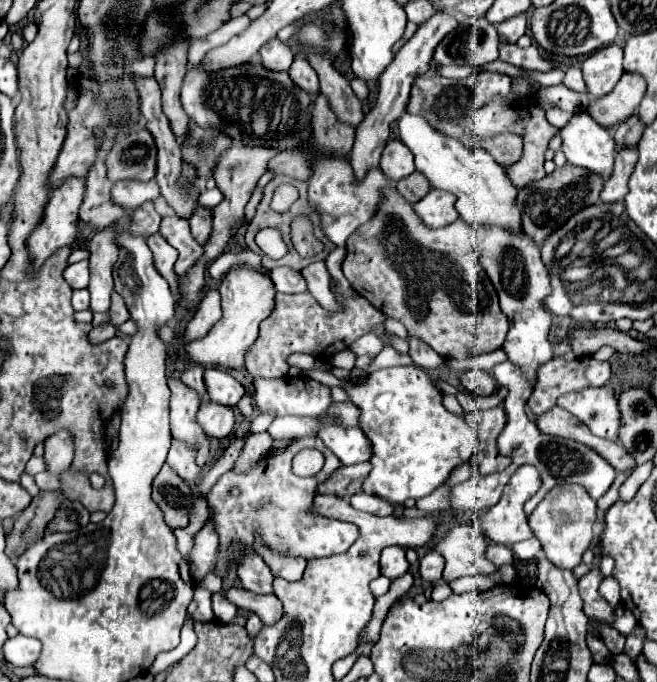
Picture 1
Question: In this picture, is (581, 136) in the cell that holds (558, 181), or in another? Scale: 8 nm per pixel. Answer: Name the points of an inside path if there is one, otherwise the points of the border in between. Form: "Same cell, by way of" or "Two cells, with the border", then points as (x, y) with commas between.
Two cells, with the border (568, 163), (573, 166), (586, 168), (589, 172), (600, 176), (602, 181), (604, 181)

